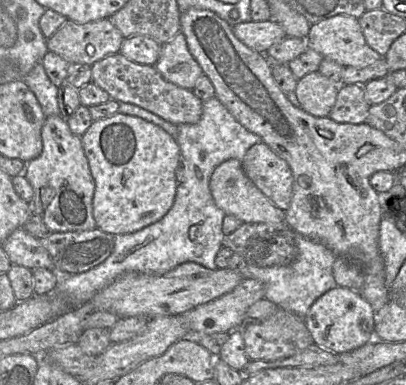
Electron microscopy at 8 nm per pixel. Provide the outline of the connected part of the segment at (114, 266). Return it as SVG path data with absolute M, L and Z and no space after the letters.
M215 96L203 102L203 114L198 123L179 125L178 130L177 143L185 175L177 186L171 209L154 224L133 233L115 235L112 253L96 267L79 274L59 274L60 280L51 296L66 298L71 308L75 308L89 302L95 293L126 272L161 275L186 262L217 268L215 258L223 247L222 223L226 214L212 197L211 175L227 160L242 161L246 152L262 140L244 128Z

